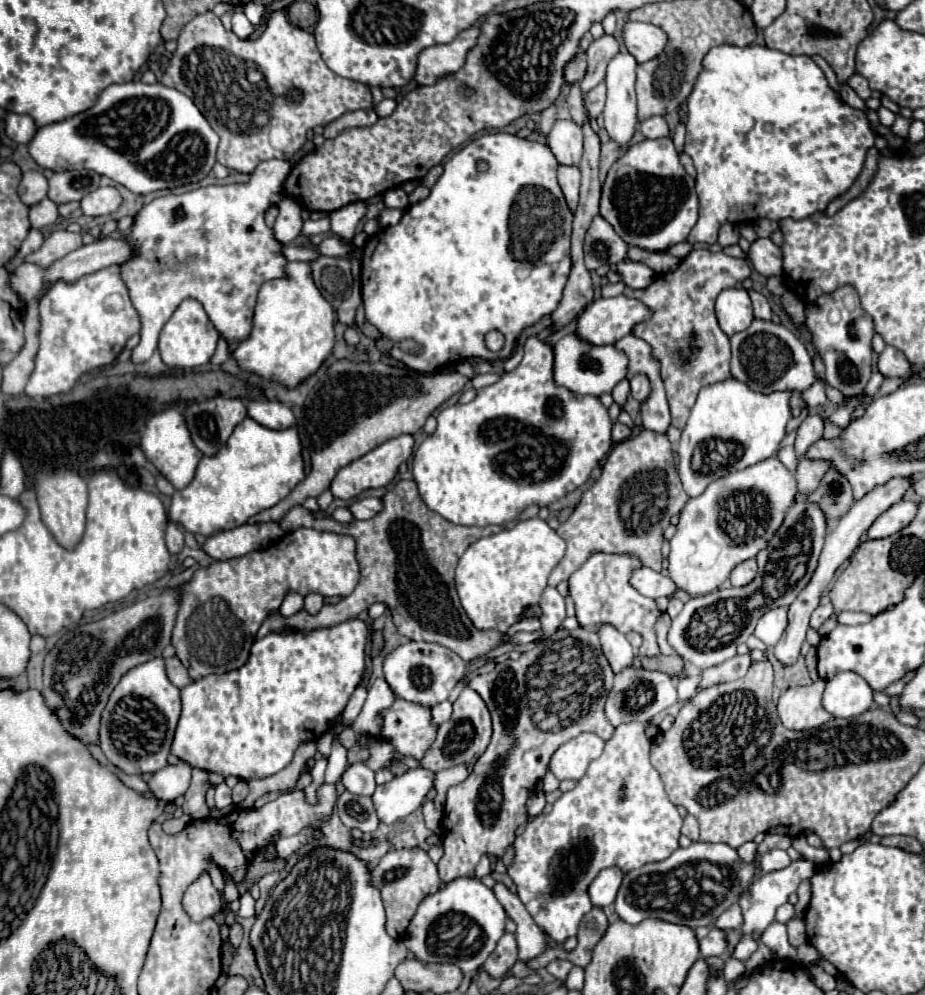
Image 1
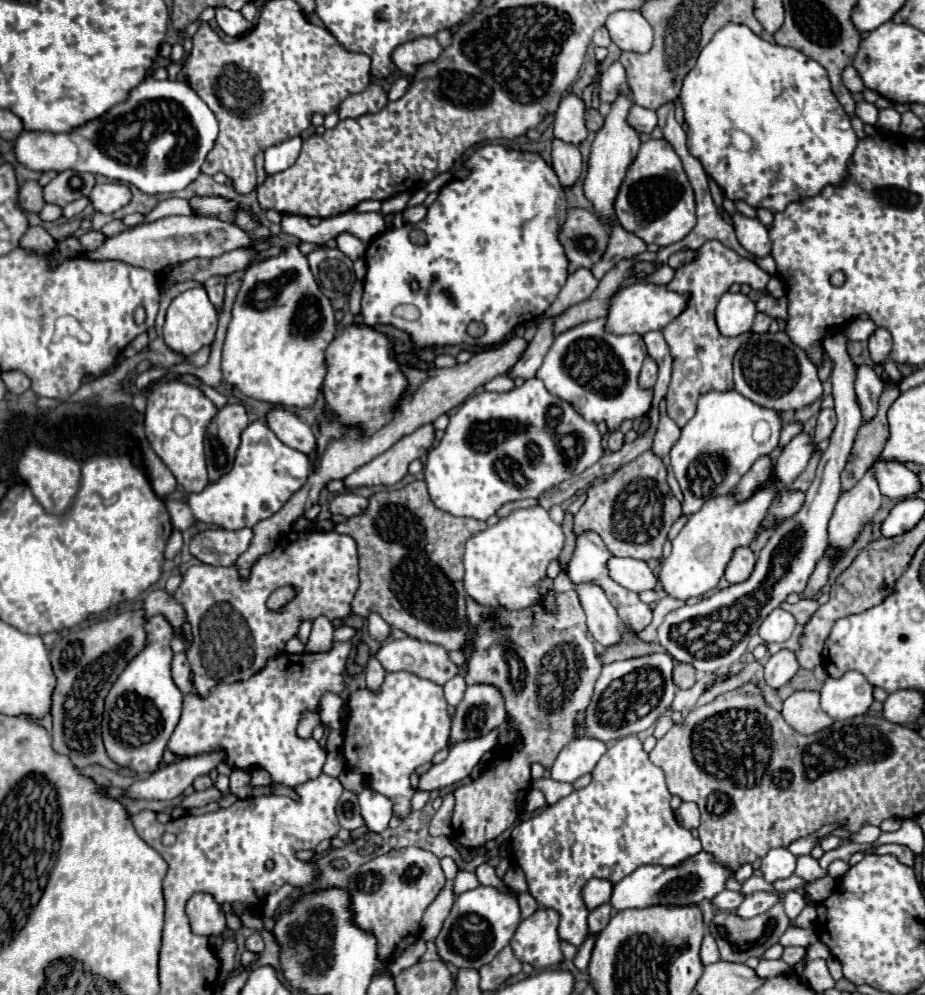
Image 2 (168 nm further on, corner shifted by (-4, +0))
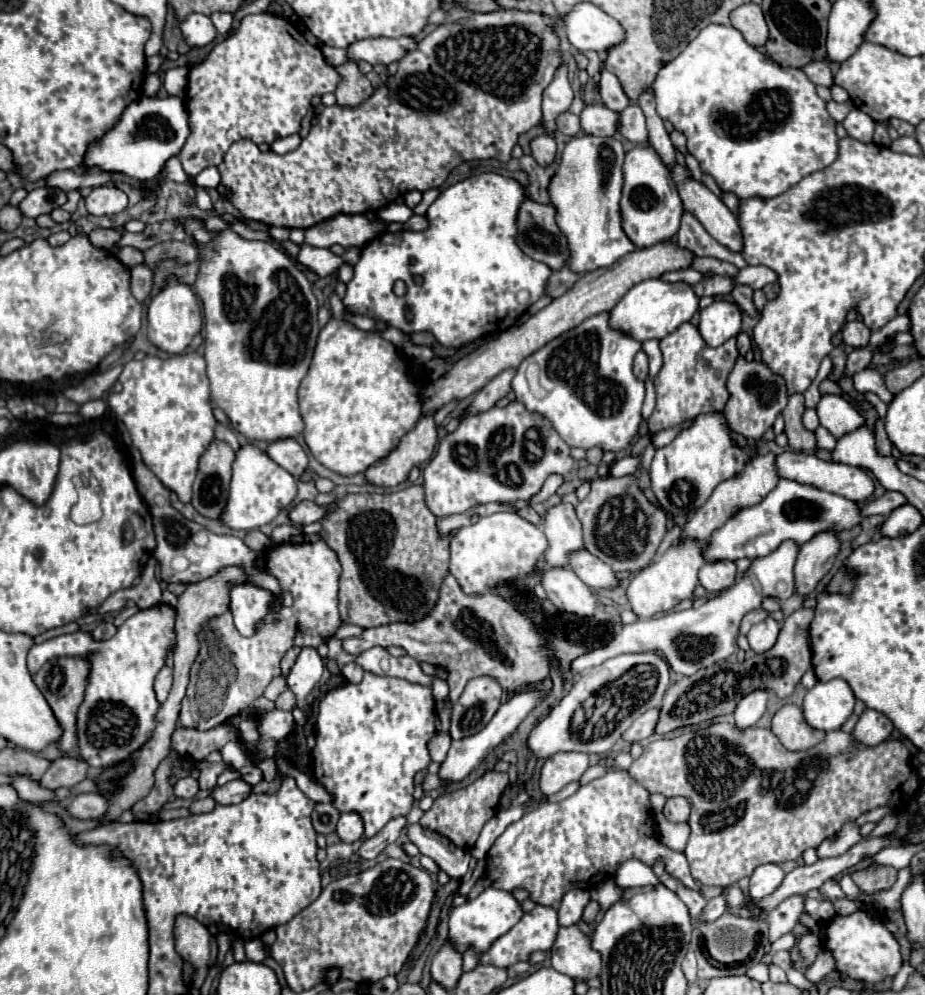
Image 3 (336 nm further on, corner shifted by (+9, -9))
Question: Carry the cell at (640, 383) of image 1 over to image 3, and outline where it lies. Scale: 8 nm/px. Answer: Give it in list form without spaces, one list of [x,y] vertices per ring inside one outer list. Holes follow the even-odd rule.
[[[643,350],[637,352],[637,356],[635,356],[635,368],[633,370],[635,370],[635,376],[639,380],[647,378],[647,354]]]

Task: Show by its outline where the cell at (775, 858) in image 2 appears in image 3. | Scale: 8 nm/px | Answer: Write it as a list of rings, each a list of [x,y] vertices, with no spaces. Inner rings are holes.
[[[763,864],[751,876],[749,894],[755,900],[765,898],[765,896],[769,896],[771,892],[775,892],[779,888],[779,884],[783,882],[783,878],[785,878],[785,872],[777,864]]]

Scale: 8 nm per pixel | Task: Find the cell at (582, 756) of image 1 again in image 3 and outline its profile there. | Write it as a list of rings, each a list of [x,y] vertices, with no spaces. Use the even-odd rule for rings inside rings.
[[[557,752],[547,758],[541,768],[541,792],[545,796],[557,794],[569,782],[575,782],[589,768],[589,756],[583,752]]]

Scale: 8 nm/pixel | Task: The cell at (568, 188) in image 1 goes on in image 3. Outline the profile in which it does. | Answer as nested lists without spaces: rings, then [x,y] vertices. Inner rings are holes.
[[[539,134],[537,138],[531,140],[529,146],[531,146],[531,156],[537,160],[537,164],[547,166],[555,160],[557,146],[555,146],[555,140],[551,134]]]

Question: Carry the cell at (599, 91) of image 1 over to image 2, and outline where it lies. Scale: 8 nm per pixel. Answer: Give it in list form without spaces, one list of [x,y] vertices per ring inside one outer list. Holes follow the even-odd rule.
[[[616,61],[612,63],[600,77],[600,91],[598,91],[598,97],[602,103],[612,103],[618,95],[618,91],[624,91],[624,93],[630,93],[628,89],[628,83],[626,83],[626,73],[624,73],[624,67]]]

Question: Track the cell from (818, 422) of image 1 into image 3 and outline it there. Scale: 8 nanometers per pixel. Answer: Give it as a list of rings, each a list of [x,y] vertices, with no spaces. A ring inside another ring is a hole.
[[[769,452],[769,454],[765,454],[765,456],[755,456],[755,458],[751,458],[751,460],[745,464],[741,476],[735,476],[735,478],[731,478],[731,480],[723,480],[723,482],[717,484],[717,488],[713,490],[713,494],[709,496],[709,500],[691,516],[691,520],[687,520],[687,522],[683,524],[683,530],[681,530],[679,540],[687,540],[687,538],[691,538],[691,540],[701,540],[701,542],[707,540],[707,538],[713,534],[713,530],[721,528],[721,526],[731,518],[733,512],[737,512],[737,510],[741,510],[741,508],[749,508],[749,506],[759,504],[759,502],[775,488],[777,482],[779,482],[779,476],[777,476],[777,472],[775,472],[775,454]]]

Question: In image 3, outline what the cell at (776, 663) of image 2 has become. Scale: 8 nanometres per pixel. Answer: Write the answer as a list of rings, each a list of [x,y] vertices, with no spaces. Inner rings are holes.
[[[755,690],[749,696],[745,696],[737,708],[735,708],[735,726],[743,732],[751,726],[755,726],[759,722],[759,718],[765,712],[765,704],[767,704],[767,692],[765,690]]]

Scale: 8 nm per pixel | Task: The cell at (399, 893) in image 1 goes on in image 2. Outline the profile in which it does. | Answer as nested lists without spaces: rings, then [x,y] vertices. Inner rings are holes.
[[[420,847],[392,849],[390,853],[364,863],[356,871],[352,881],[348,883],[356,925],[372,931],[378,937],[380,959],[392,961],[400,957],[406,947],[420,939],[420,919],[442,887],[444,873],[440,859]]]

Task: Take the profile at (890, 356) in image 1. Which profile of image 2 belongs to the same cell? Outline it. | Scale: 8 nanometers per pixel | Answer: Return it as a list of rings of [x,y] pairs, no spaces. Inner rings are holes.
[[[876,329],[876,333],[870,337],[870,355],[874,363],[884,363],[892,351],[892,337],[886,329]]]

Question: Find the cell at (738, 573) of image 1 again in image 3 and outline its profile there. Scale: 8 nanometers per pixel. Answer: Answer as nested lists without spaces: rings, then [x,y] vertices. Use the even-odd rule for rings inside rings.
[[[719,560],[719,562],[707,562],[699,570],[699,584],[709,592],[721,592],[735,584],[737,568],[731,560]]]

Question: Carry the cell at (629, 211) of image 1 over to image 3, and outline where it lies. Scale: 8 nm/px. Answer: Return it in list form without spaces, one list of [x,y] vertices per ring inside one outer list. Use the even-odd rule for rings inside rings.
[[[637,146],[625,154],[623,164],[623,196],[621,196],[621,216],[623,230],[627,238],[637,248],[647,248],[657,242],[671,240],[679,230],[683,216],[683,204],[677,194],[677,186],[659,154],[651,146]]]

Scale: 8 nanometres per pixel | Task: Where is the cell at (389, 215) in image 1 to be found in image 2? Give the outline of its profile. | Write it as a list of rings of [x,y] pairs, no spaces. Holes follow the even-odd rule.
[[[416,205],[416,207],[406,207],[404,213],[402,213],[402,219],[406,223],[418,223],[418,221],[424,219],[424,215],[426,215],[426,207],[424,205]]]

